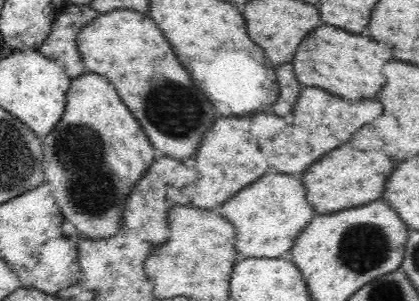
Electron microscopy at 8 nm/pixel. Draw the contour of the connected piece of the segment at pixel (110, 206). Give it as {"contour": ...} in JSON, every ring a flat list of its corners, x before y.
{"contour":[[92,72,83,73,80,77,72,79,69,89,67,90,66,98,65,113,61,116,59,123,42,138,44,153,42,168,45,182,49,184,51,195,55,197,57,205,61,207,61,215,65,215,67,221,71,221,71,223,79,229,79,233,81,233,83,237,89,237,89,239,105,239,105,237,111,237,111,233,113,233,114,236,120,232,122,228,122,219,124,218,122,217,122,213,124,212,125,202,128,200,127,196,132,190,132,187,139,183,139,181,145,177,145,173,151,169,150,167,155,159,155,153,153,152,154,147,149,141,147,134,141,129,141,124,137,121,137,118,133,116,129,108,127,108,127,105,123,103,118,91,115,89,115,86,109,82,109,79]]}

